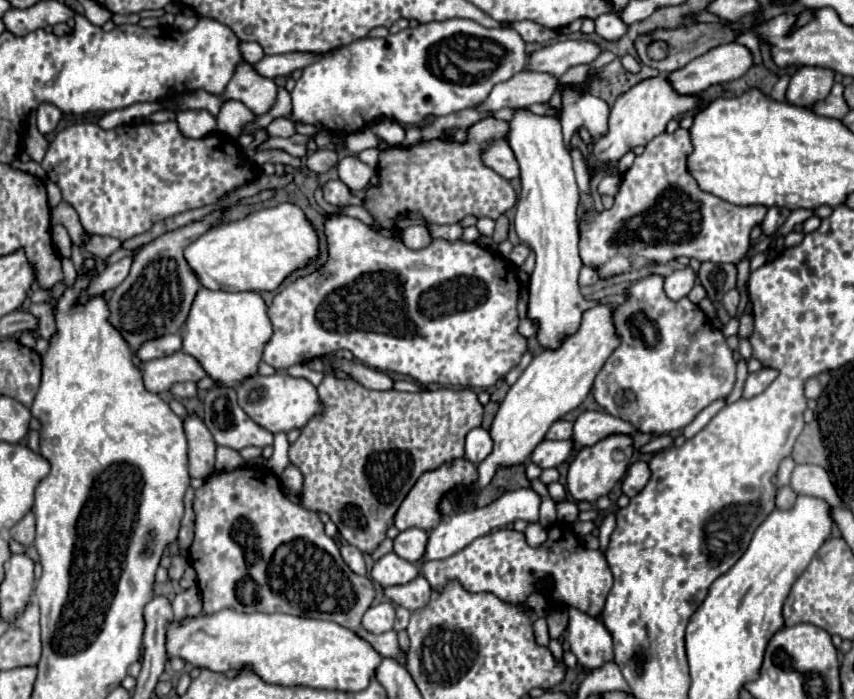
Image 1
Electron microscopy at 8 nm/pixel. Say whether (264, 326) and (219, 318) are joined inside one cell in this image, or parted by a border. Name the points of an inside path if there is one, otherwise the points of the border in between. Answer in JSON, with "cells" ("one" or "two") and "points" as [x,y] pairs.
{"cells":"one","points":[[229,312]]}

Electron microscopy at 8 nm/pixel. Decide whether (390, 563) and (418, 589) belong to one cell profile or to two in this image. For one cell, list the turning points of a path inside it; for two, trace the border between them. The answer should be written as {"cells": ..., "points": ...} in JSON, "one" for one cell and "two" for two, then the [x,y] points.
{"cells":"two","points":[[380,588],[396,586],[399,584],[407,584],[407,582],[411,582],[411,580],[414,580],[420,573]]}

